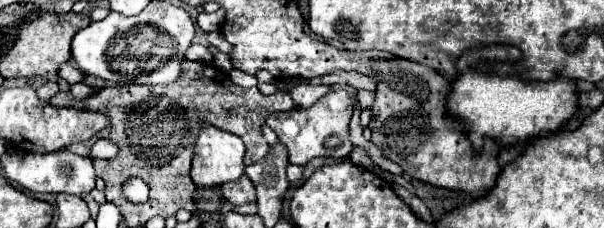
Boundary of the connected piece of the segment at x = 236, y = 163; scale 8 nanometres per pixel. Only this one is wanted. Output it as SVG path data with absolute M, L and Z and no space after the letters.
M202 124L200 134L194 144L194 160L192 160L192 180L196 186L218 186L230 180L238 180L244 174L244 142L230 134L224 132L216 126Z

